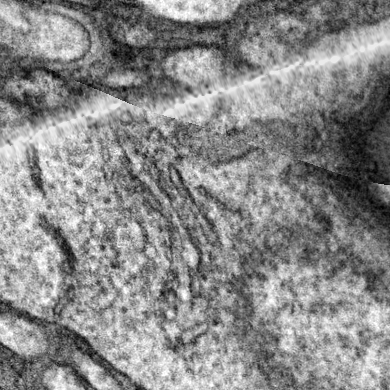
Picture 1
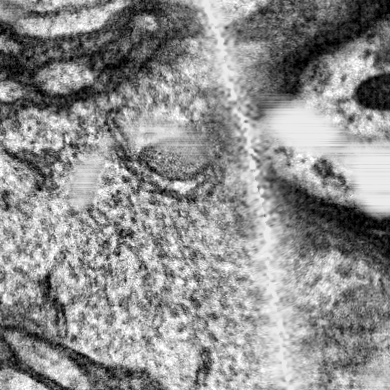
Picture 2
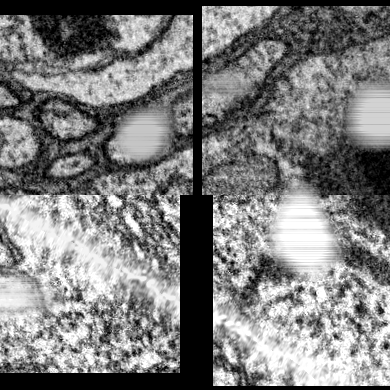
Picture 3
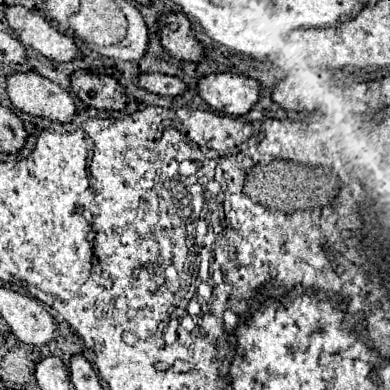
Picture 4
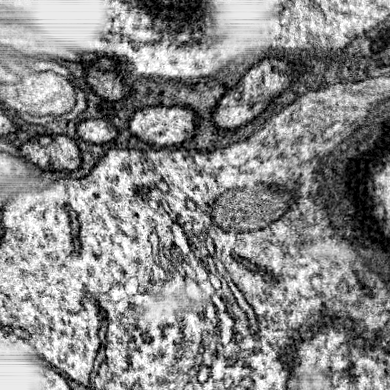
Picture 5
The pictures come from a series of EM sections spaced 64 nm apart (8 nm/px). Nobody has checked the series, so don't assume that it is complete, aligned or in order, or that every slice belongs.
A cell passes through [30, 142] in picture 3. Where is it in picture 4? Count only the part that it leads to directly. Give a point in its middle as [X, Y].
[136, 40]

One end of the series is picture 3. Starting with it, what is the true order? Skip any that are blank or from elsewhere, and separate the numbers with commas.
3, 4, 1, 5, 2

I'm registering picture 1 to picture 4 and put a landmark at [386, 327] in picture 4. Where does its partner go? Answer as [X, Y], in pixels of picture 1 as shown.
[370, 235]

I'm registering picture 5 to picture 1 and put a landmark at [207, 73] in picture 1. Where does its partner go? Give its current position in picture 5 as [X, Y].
[185, 135]

